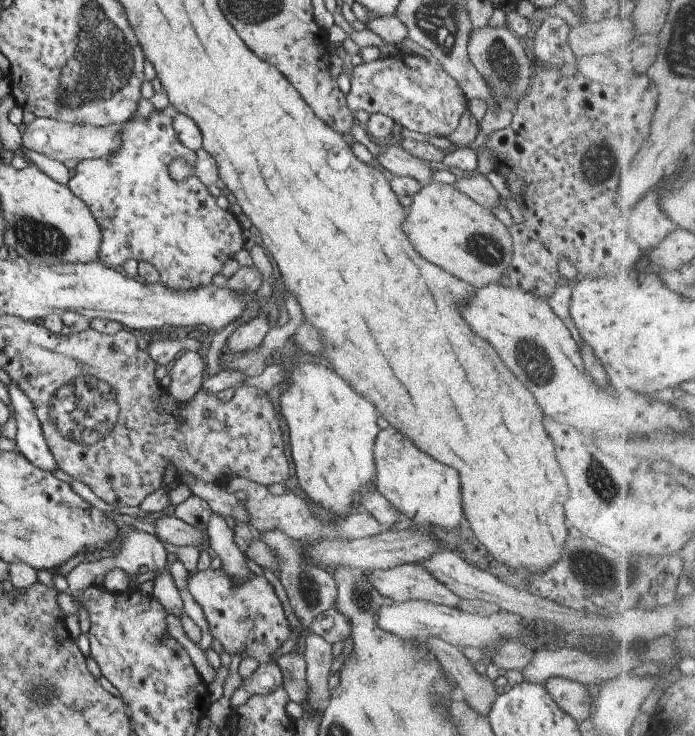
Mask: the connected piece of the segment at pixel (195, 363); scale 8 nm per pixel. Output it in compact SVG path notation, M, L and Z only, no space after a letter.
M186 351L170 369L170 384L165 389L175 400L188 402L205 378L203 362L196 351Z

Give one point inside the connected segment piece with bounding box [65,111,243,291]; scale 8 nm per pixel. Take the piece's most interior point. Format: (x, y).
(143, 214)

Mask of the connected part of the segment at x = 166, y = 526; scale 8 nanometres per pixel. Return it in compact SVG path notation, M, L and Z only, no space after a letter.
M164 516L153 520L152 525L161 542L167 542L173 546L196 546L205 551L210 547L205 529L188 525L175 516Z

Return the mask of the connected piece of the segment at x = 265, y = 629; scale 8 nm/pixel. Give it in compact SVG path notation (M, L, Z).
M208 567L188 578L186 588L201 608L212 638L219 641L224 652L255 659L259 664L275 662L271 654L289 638L292 630L281 602L263 575L251 573L245 580L236 581L223 569Z

